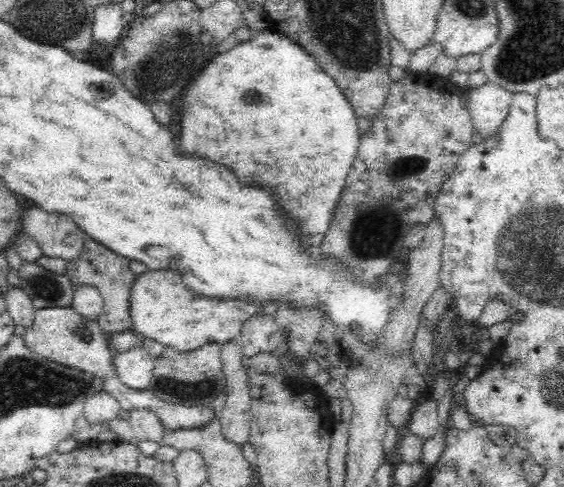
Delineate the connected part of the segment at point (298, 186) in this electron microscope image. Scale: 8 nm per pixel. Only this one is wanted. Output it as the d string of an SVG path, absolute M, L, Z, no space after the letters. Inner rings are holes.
M270 28L261 30L258 34L246 41L242 41L232 49L225 53L218 53L207 61L204 70L186 86L184 90L184 102L182 102L182 118L180 118L180 152L184 154L198 154L198 156L206 156L212 158L228 168L232 168L236 172L236 176L244 182L244 184L252 184L252 186L270 186L276 196L282 200L282 206L288 214L292 214L292 218L300 220L304 224L302 228L302 236L304 236L304 246L321 246L328 228L334 216L336 204L342 191L349 170L352 168L353 162L358 153L360 146L360 135L358 133L358 118L356 111L352 109L348 97L342 93L342 89L338 87L336 80L332 75L328 75L320 63L312 57L312 54L306 52L298 42L294 42L288 34L280 31L272 31Z

